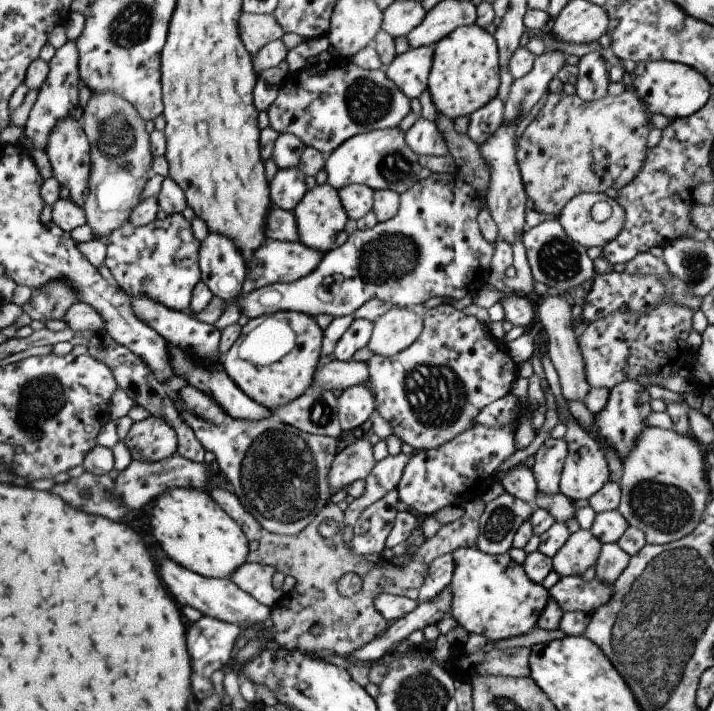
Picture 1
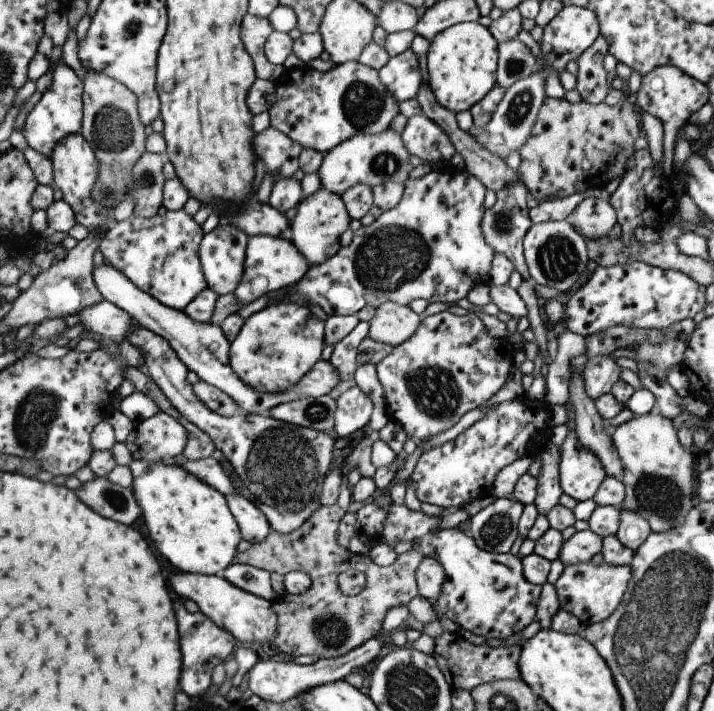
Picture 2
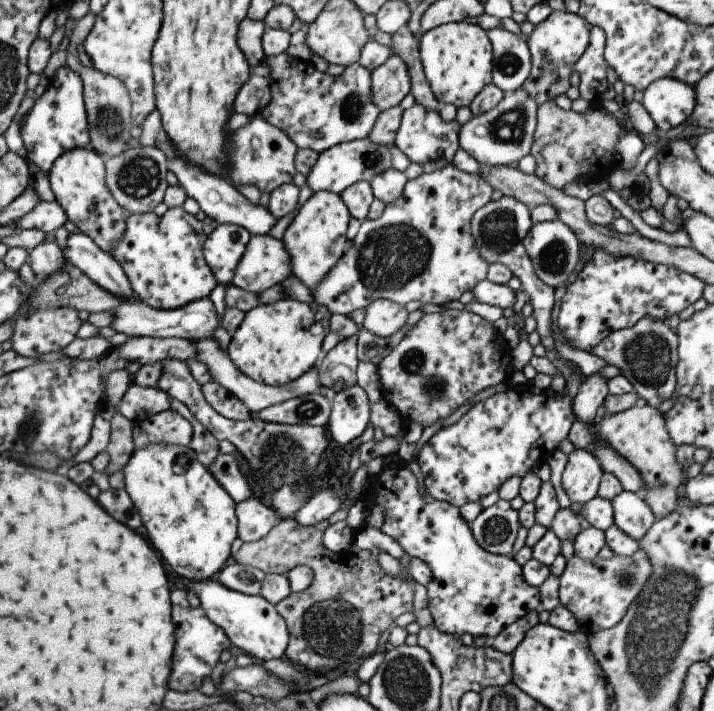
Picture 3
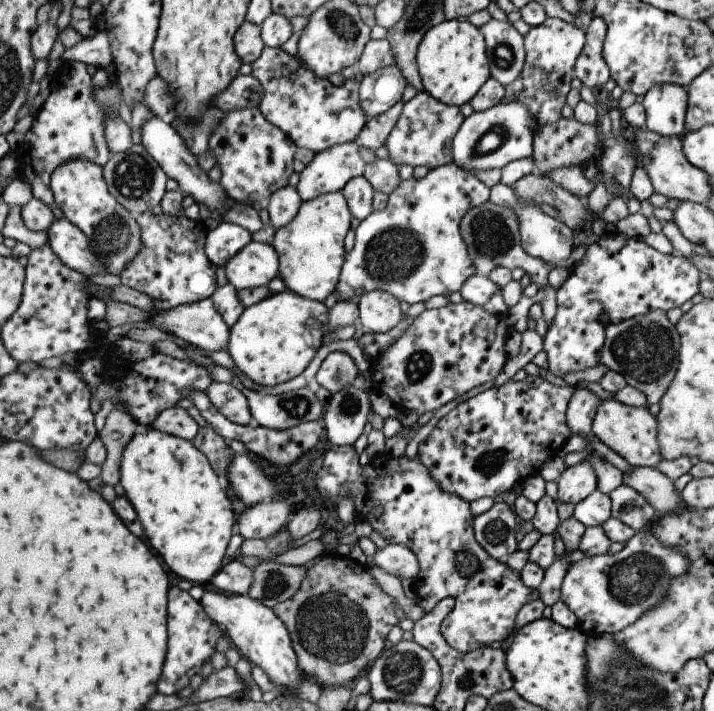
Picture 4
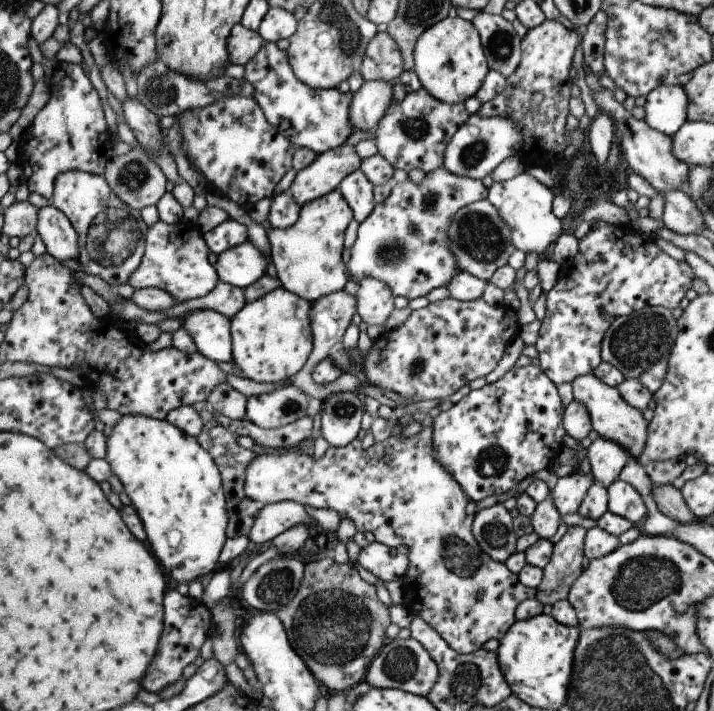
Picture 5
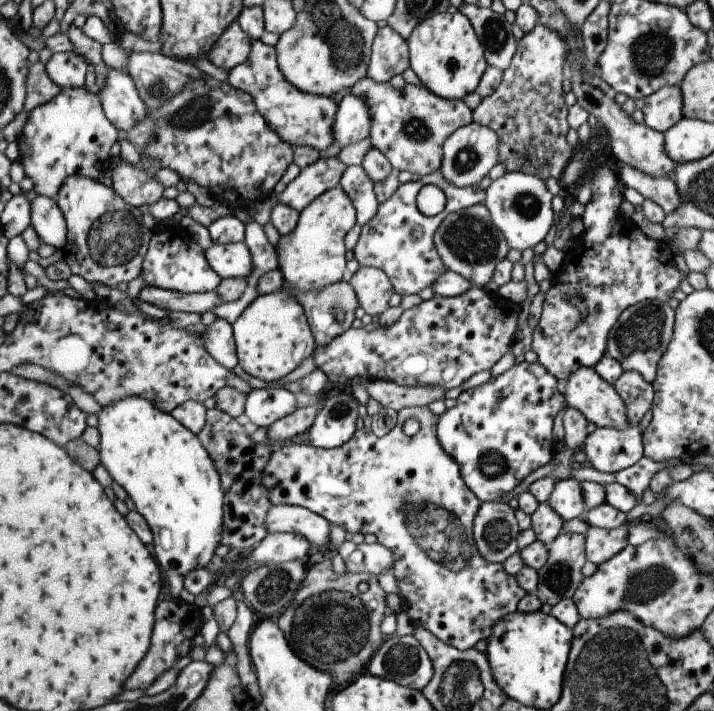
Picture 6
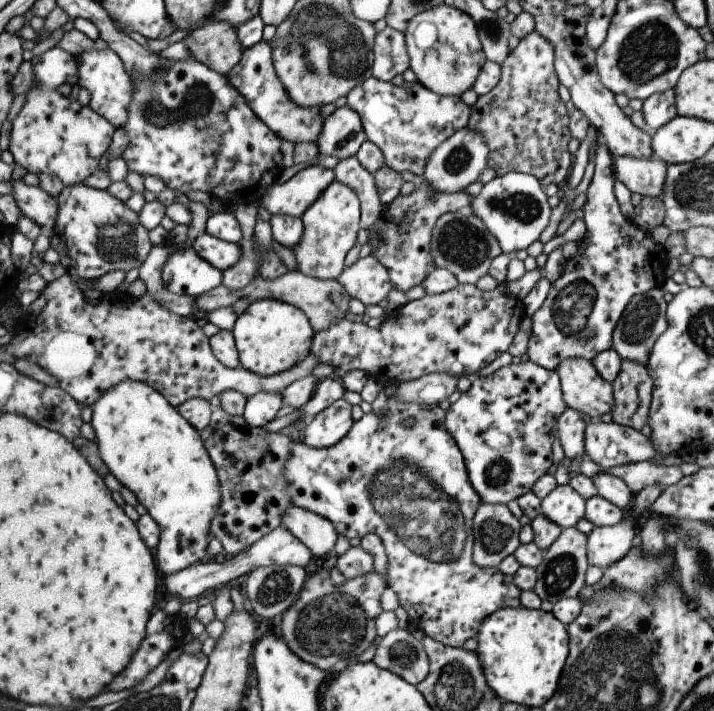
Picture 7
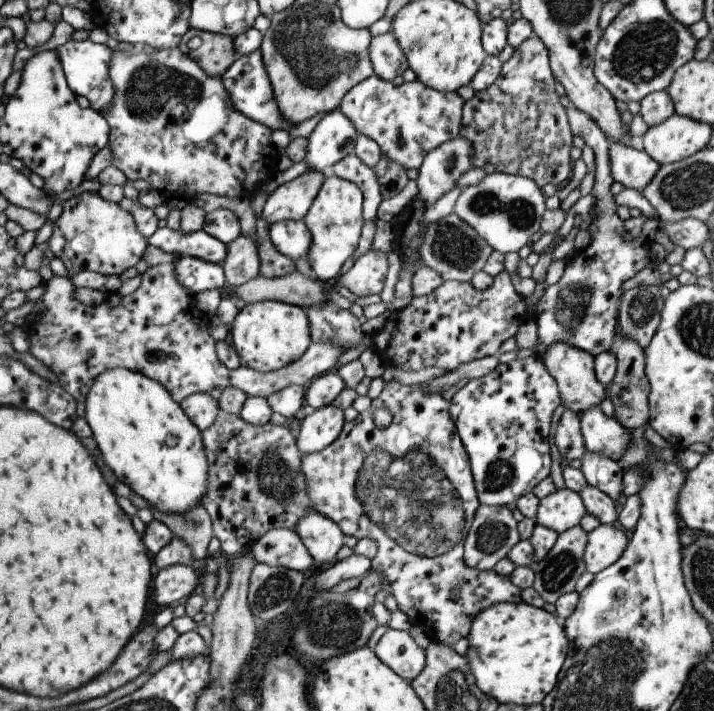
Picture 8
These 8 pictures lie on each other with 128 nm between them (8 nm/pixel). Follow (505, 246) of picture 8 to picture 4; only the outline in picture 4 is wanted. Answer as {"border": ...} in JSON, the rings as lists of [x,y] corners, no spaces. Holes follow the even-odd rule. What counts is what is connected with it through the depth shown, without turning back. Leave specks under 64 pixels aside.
{"border":[[[501,183],[495,184],[490,188],[488,201],[495,205],[507,206],[515,214],[517,224],[519,224],[519,242],[521,248],[529,256],[543,260],[549,266],[549,270],[562,266],[564,260],[569,257],[571,250],[573,250],[572,230],[568,226],[556,218],[543,214],[539,210],[539,206],[521,202],[515,196],[511,186]]]}

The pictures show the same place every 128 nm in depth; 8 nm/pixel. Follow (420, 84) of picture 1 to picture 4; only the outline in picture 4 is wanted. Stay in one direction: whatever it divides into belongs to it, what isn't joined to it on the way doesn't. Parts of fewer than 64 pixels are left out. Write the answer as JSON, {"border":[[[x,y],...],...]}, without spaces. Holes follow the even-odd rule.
{"border":[[[396,64],[362,77],[359,83],[359,108],[365,118],[373,118],[397,104],[406,80]]]}

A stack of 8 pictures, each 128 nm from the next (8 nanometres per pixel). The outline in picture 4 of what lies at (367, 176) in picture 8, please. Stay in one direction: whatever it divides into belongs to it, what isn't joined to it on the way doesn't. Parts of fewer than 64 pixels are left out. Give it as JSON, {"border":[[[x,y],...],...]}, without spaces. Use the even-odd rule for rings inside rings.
{"border":[[[362,176],[351,178],[343,186],[340,193],[352,218],[360,221],[371,214],[373,191],[372,186]]]}

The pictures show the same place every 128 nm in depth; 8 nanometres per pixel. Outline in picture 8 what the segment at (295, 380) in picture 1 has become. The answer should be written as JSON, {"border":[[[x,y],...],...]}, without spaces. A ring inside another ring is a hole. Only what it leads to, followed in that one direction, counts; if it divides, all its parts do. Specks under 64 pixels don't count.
{"border":[[[276,300],[246,304],[237,312],[228,333],[241,365],[266,373],[296,361],[310,343],[308,318],[302,308]]]}

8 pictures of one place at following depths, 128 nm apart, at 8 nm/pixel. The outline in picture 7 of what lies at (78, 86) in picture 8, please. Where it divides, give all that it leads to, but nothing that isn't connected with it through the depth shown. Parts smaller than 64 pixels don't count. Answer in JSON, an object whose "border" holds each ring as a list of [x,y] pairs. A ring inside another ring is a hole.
{"border":[[[94,47],[87,52],[75,55],[77,60],[77,86],[89,92],[88,106],[100,114],[113,128],[121,128],[127,120],[127,106],[131,102],[131,78],[125,72],[121,59],[111,49],[96,50]]]}

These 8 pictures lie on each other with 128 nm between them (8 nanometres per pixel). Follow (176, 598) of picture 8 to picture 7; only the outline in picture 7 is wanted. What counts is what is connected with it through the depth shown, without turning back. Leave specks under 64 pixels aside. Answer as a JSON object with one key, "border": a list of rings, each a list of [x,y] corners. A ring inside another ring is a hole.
{"border":[[[281,526],[271,530],[254,542],[248,549],[232,556],[222,556],[219,558],[208,558],[201,562],[189,565],[179,572],[173,572],[169,576],[164,576],[163,586],[165,590],[173,597],[185,598],[185,600],[193,601],[199,596],[203,596],[207,590],[218,590],[227,582],[235,580],[245,573],[251,572],[255,567],[271,566],[272,564],[285,566],[301,566],[304,567],[309,562],[311,554],[302,542],[297,540],[286,528]]]}

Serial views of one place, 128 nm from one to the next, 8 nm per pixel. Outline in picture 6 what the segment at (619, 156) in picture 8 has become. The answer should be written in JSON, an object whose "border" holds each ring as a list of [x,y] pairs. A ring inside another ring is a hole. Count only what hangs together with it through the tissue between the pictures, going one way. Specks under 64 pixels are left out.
{"border":[[[624,165],[617,174],[617,178],[626,186],[633,188],[643,196],[644,199],[649,199],[655,202],[664,214],[671,214],[677,206],[679,206],[679,194],[671,177],[647,176],[631,166]]]}

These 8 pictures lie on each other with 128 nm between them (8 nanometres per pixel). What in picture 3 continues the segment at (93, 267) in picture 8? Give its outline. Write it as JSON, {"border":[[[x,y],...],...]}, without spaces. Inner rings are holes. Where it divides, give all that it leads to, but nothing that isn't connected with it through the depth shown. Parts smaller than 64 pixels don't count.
{"border":[[[90,147],[67,150],[51,166],[49,187],[66,220],[73,223],[102,252],[109,253],[124,236],[126,219],[104,182],[104,158]]]}

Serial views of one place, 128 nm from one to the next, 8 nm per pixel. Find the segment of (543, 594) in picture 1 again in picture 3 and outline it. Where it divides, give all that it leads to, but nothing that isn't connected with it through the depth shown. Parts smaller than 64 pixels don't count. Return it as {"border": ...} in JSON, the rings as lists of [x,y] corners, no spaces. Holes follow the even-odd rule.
{"border":[[[391,462],[391,464],[387,463],[384,467],[381,467],[380,472],[371,476],[369,481],[365,484],[360,498],[361,500],[364,500],[369,512],[371,512],[376,505],[382,509],[383,519],[380,531],[386,536],[389,536],[392,540],[395,540],[395,543],[401,548],[401,551],[405,555],[420,559],[429,568],[430,580],[424,587],[426,589],[426,608],[431,613],[434,627],[436,627],[441,633],[453,636],[461,636],[463,633],[469,633],[471,637],[495,637],[501,632],[501,630],[503,630],[503,628],[510,626],[515,620],[518,620],[527,614],[527,612],[539,609],[540,601],[538,598],[538,588],[528,586],[523,581],[521,567],[512,560],[511,556],[493,555],[492,553],[482,550],[473,539],[468,525],[462,520],[459,510],[447,502],[433,499],[428,493],[419,494],[419,492],[417,492],[417,478],[415,478],[413,472],[410,472],[406,466],[403,466],[403,464],[399,463],[396,465]]]}

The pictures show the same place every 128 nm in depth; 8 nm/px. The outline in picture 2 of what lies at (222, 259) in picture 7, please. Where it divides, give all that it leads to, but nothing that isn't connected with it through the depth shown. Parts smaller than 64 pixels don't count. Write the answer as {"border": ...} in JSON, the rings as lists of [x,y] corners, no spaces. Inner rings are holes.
{"border":[[[266,235],[249,237],[244,251],[243,274],[237,288],[232,292],[233,298],[240,307],[245,307],[271,290],[298,282],[309,268],[309,264],[296,252],[289,240]]]}

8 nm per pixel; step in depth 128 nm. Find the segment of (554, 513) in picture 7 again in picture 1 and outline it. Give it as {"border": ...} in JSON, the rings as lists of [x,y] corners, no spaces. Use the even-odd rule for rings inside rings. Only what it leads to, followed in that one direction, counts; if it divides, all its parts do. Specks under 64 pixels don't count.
{"border":[[[547,354],[540,357],[541,368],[544,372],[545,380],[549,386],[549,391],[555,399],[556,413],[560,424],[565,425],[565,434],[562,440],[566,445],[567,455],[564,457],[560,480],[558,481],[558,492],[571,501],[589,499],[597,490],[600,490],[608,480],[608,469],[604,452],[598,442],[589,436],[585,430],[579,426],[576,420],[568,412],[568,403],[561,395],[559,377],[555,368],[551,365]]]}

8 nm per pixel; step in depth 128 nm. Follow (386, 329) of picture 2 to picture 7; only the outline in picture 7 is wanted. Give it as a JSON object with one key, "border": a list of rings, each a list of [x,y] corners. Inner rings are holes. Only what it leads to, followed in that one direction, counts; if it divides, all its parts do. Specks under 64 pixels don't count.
{"border":[[[371,255],[344,267],[336,281],[349,297],[357,298],[364,306],[377,304],[392,288],[387,270]]]}

